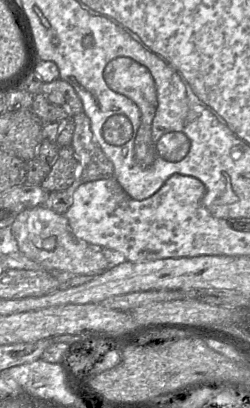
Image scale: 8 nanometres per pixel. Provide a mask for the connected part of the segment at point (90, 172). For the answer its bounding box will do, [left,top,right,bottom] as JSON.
[70,112,113,183]

